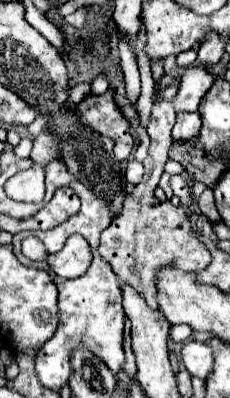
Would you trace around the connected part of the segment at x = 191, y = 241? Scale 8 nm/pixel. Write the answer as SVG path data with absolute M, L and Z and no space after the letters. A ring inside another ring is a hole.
M163 100L161 104L155 104L151 110L151 122L147 126L151 146L149 146L147 158L143 160L145 176L135 186L135 190L125 196L119 218L115 218L111 226L103 230L101 244L99 244L101 258L105 258L111 264L121 284L133 286L143 296L143 300L147 302L151 310L159 310L159 304L157 304L157 282L159 282L157 272L159 270L167 266L175 266L177 270L195 272L207 266L207 262L211 260L205 246L197 238L191 238L193 228L183 206L173 206L169 200L161 202L155 198L155 188L165 170L163 166L169 160L169 148L173 142L171 140L173 124L175 124L175 110L171 110L171 102Z

